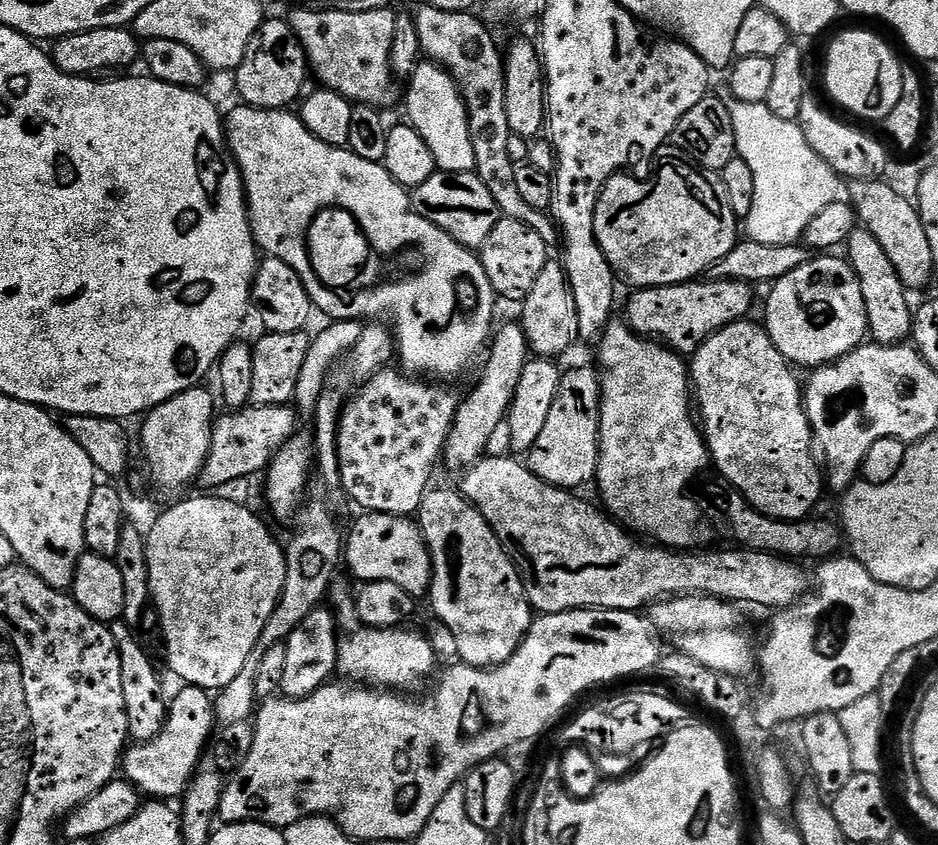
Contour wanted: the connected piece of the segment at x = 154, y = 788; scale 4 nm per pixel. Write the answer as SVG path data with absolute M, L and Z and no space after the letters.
M184 686L181 689L176 700L174 696L171 701L163 732L152 740L133 743L122 757L123 779L136 785L145 797L160 802L172 802L175 796L176 799L183 797L201 767L208 739L214 736L216 714L213 697L203 688Z

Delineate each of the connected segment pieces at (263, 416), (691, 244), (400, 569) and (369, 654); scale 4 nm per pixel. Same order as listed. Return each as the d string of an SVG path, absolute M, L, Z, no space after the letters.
M279 404L278 406L249 406L241 410L232 410L221 415L212 428L212 445L208 451L208 458L204 463L204 470L200 473L199 483L205 484L208 490L224 490L227 484L235 480L244 480L255 472L263 473L272 460L284 449L284 444L298 432L295 407Z
M671 155L657 166L652 180L639 180L636 174L610 177L594 210L594 234L602 254L617 277L636 290L686 284L703 277L738 243L738 217L730 210L720 173L706 172Z
M370 512L361 517L352 528L352 536L350 532L346 540L346 568L349 568L360 582L394 582L415 598L422 597L423 592L425 595L432 587L432 555L428 553L428 543L424 541L419 523L407 516L391 516L381 512Z
M338 588L331 593L330 604L332 600L331 607L339 627L348 631L345 636L343 633L339 637L339 675L351 678L357 685L379 686L384 690L412 690L408 688L418 687L436 668L436 652L431 642L416 632L404 632L403 627L376 629L362 626L353 593Z

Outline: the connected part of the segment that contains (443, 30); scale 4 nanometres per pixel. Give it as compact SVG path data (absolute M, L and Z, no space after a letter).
M426 2L420 4L414 10L414 18L421 53L451 73L460 92L467 94L468 125L474 142L476 176L486 186L486 190L494 194L494 202L498 202L501 213L507 219L530 226L530 230L535 230L542 242L549 246L559 245L560 229L556 227L556 221L548 212L539 212L534 210L534 206L529 206L518 191L518 182L514 182L517 165L510 158L510 138L513 134L506 122L508 95L504 89L505 57L502 48L496 45L495 38L488 33L491 32L489 25L472 12L444 11Z

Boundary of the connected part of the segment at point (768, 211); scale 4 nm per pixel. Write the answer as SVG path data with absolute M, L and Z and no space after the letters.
M727 101L730 118L734 122L734 138L736 139L736 155L750 166L750 174L754 174L754 206L750 206L750 214L746 218L748 224L747 239L762 242L766 246L782 246L797 243L805 230L835 202L842 192L841 177L829 164L822 162L814 150L810 150L810 142L806 142L806 134L802 134L799 123L786 118L778 118L767 103Z

